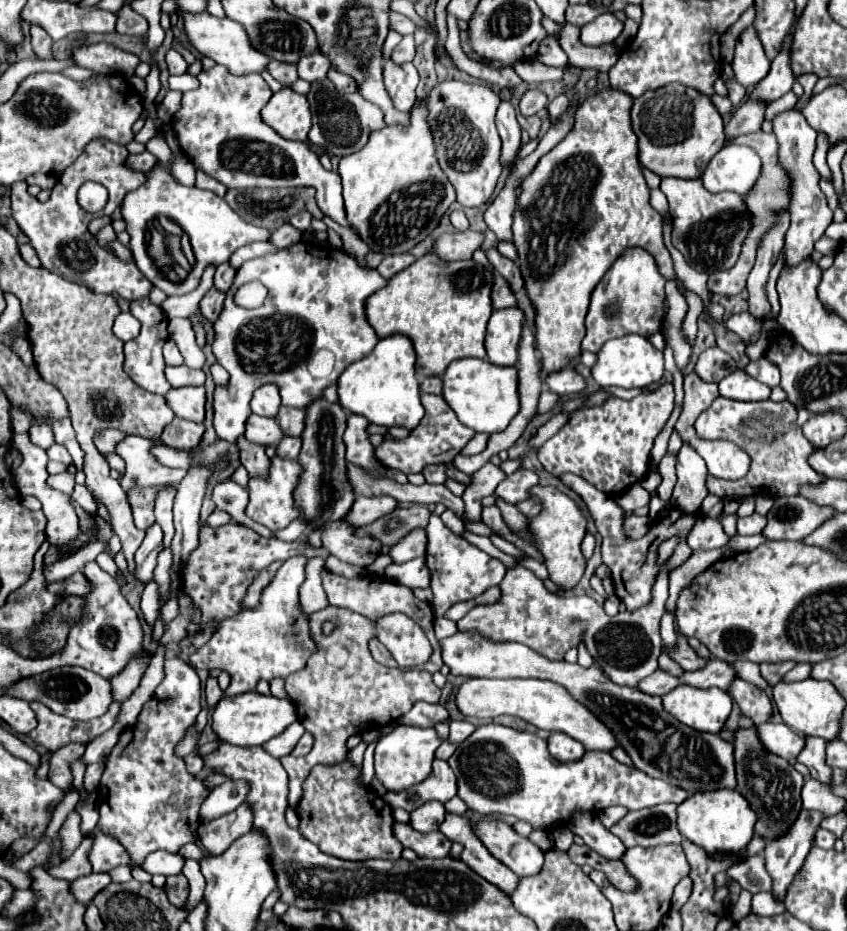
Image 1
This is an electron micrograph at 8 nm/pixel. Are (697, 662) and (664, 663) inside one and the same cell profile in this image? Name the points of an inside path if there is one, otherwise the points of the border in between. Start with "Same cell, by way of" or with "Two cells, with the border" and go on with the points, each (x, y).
Two cells, with the border (664, 650), (667, 651), (669, 656), (678, 664), (680, 664), (680, 666), (685, 671)

